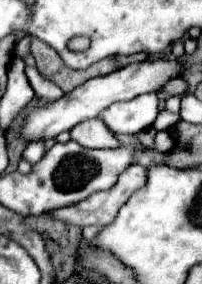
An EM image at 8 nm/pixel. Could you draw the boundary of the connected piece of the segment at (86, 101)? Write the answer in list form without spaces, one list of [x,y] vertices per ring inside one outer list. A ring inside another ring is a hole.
[[[153,60],[153,62],[139,62],[139,64],[129,64],[117,72],[111,72],[107,76],[97,76],[87,80],[85,84],[81,84],[79,88],[63,94],[59,100],[55,102],[47,102],[43,106],[35,106],[27,118],[23,120],[23,126],[19,130],[19,136],[25,142],[39,142],[39,140],[51,140],[57,134],[73,128],[75,124],[79,124],[81,120],[87,118],[97,118],[99,112],[103,112],[105,108],[109,108],[113,102],[119,100],[131,100],[139,94],[147,94],[147,92],[159,92],[161,86],[169,80],[179,76],[179,72],[183,70],[181,62],[173,60]]]

